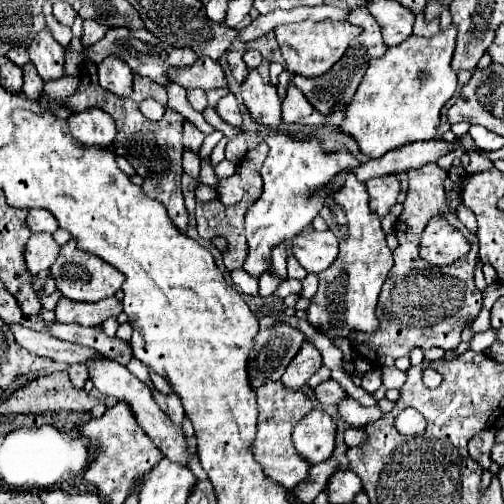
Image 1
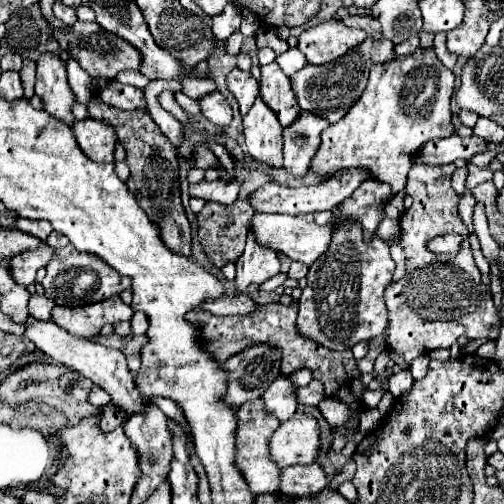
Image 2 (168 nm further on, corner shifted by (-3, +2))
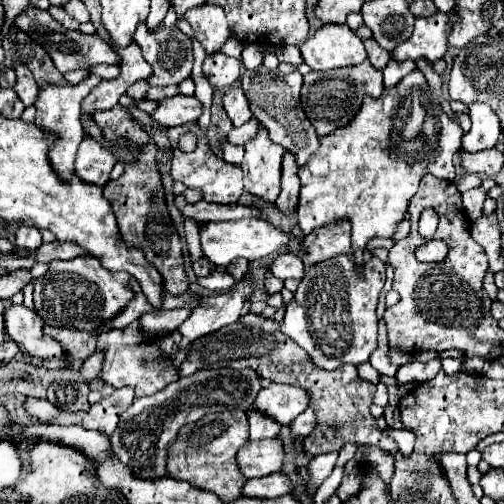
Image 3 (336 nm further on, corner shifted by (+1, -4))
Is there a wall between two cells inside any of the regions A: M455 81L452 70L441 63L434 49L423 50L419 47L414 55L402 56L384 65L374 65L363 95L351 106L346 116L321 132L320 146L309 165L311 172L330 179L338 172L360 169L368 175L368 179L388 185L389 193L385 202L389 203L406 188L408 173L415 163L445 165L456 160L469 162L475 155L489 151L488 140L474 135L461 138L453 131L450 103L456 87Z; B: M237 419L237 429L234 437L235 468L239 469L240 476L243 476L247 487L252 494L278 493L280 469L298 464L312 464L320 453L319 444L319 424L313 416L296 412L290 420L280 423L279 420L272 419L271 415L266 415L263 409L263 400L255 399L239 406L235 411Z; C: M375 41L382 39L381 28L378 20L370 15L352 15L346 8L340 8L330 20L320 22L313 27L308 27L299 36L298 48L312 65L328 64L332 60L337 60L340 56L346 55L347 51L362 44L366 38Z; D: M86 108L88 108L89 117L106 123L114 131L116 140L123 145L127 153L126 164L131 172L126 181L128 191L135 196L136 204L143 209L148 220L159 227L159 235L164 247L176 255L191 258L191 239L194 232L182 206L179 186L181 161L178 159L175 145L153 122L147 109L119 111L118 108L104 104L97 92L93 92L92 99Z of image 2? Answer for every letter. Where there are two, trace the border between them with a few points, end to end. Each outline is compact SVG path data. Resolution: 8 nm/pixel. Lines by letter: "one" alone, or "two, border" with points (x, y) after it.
A: two, border (454, 133), (446, 137), (431, 139), (414, 158), (416, 162)
B: two, border (280, 423), (267, 439), (267, 452), (271, 461), (279, 469)
C: two, border (333, 18), (339, 18), (352, 28), (362, 29), (367, 37)
D: one

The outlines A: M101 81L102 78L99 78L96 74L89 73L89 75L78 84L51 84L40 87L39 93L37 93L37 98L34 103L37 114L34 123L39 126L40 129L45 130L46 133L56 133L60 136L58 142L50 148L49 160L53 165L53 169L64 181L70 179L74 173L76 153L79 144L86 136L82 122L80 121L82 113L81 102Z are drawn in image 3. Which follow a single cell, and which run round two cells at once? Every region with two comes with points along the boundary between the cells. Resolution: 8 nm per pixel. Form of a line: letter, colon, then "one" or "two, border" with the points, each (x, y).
A: one

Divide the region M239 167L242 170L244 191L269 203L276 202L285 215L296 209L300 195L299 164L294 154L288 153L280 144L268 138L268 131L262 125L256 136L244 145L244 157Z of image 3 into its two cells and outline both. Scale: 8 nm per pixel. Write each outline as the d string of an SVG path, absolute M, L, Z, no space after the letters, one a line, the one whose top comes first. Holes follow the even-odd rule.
M259 126L257 134L244 145L244 157L239 167L242 170L244 191L269 203L275 203L280 194L282 175L282 156L286 151L280 144L268 138L268 131Z
M286 151L282 156L282 175L280 194L276 204L285 215L291 213L298 205L300 195L299 164L294 154Z

